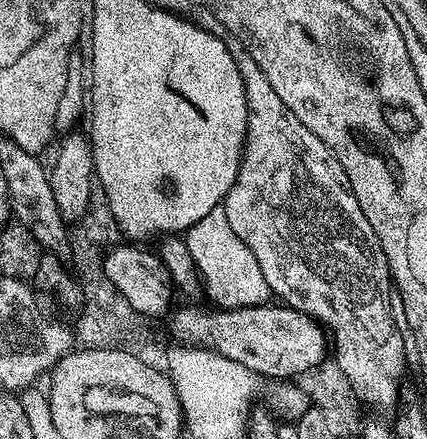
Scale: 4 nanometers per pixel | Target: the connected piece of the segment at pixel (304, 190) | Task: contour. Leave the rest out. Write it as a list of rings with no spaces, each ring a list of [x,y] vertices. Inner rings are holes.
[[[228,36],[226,42],[229,55],[233,55],[233,63],[237,63],[237,71],[241,71],[241,79],[247,96],[247,137],[243,141],[243,161],[239,164],[237,179],[231,190],[227,192],[227,198],[221,206],[225,211],[225,219],[229,219],[229,227],[233,227],[237,239],[241,239],[241,243],[245,243],[249,251],[253,251],[253,259],[257,259],[257,267],[261,267],[261,275],[265,275],[265,283],[269,283],[272,294],[289,308],[308,313],[329,334],[333,342],[333,360],[340,365],[358,400],[364,406],[372,405],[375,409],[392,408],[391,410],[394,410],[400,404],[399,380],[403,377],[403,337],[395,326],[394,315],[391,314],[393,282],[385,251],[381,251],[381,243],[369,219],[365,219],[365,211],[361,211],[361,203],[357,203],[353,191],[349,188],[349,179],[345,171],[338,159],[329,151],[329,147],[325,147],[325,143],[321,143],[321,139],[317,139],[317,135],[313,135],[313,131],[309,131],[309,127],[305,127],[301,119],[297,119],[297,115],[293,115],[293,111],[289,111],[289,107],[281,103],[277,91],[273,91],[272,85],[269,84],[269,79],[265,79],[265,71],[261,71],[261,67],[253,63],[253,55],[249,55],[246,47],[233,36]]]

